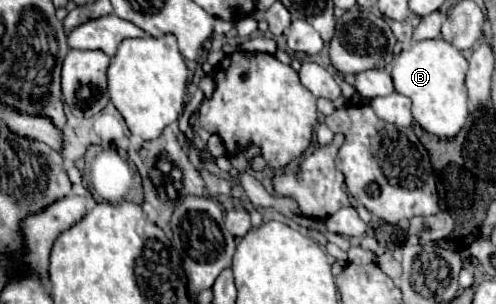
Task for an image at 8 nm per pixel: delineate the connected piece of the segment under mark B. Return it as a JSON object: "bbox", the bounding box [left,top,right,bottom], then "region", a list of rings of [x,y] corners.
{"bbox":[391,38,469,138],"region":[[[443,38],[413,42],[395,58],[391,70],[395,90],[411,98],[413,118],[423,130],[439,138],[453,138],[463,128],[469,116],[465,90],[467,66],[465,56]]]}

